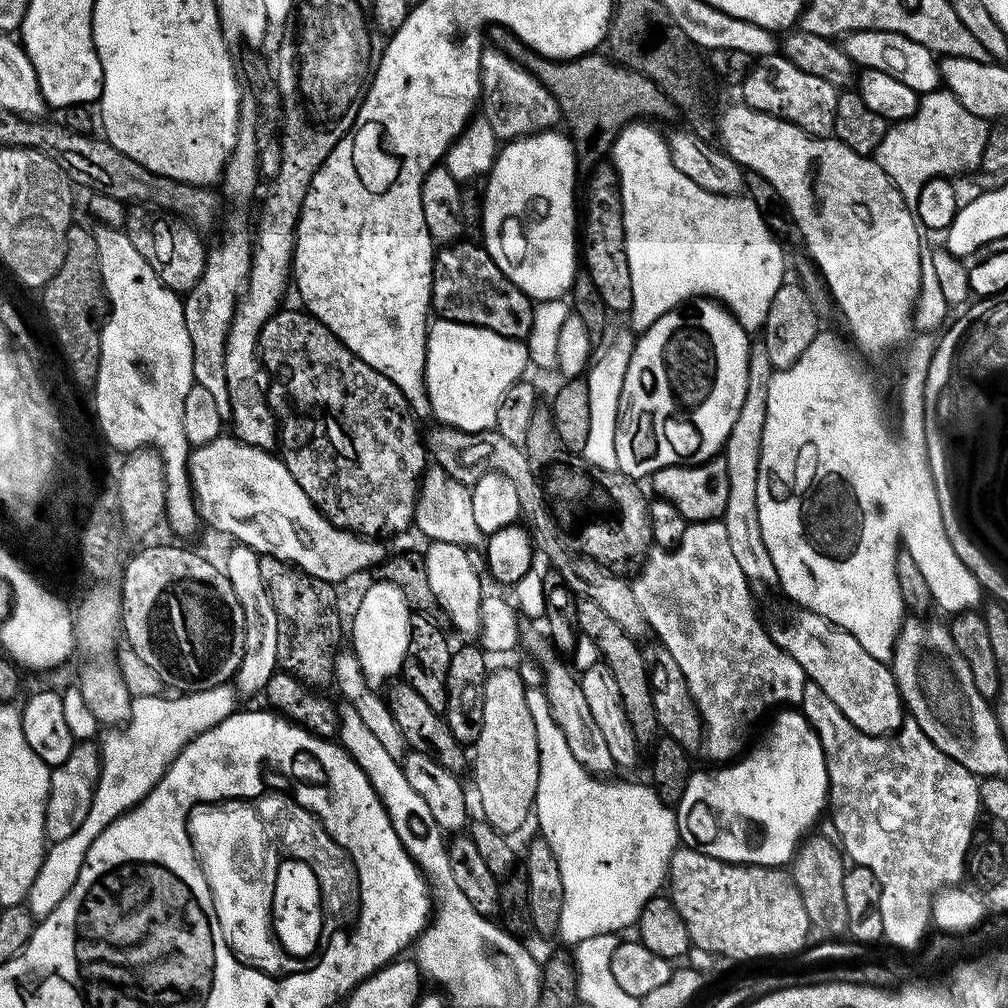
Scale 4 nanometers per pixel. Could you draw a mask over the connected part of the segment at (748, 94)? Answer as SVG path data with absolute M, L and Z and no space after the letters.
M783 54L765 56L753 63L742 91L743 103L754 110L782 118L812 136L828 138L833 135L838 89L830 82L822 82L822 78L814 78L814 74L806 74L806 70L798 70L798 66L794 66L794 62L787 60Z

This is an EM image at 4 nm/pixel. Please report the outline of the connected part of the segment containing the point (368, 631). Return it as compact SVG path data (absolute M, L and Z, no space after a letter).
M373 582L363 595L362 602L359 602L353 618L350 648L355 652L368 683L379 686L380 683L383 685L399 677L404 666L406 650L410 646L410 622L413 618L406 598L402 598L402 590L398 590L398 586L393 584Z

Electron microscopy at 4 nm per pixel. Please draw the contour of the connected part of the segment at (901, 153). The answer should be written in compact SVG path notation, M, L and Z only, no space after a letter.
M947 90L925 92L919 97L915 116L893 123L882 146L878 146L875 161L891 176L906 198L920 193L921 181L912 177L917 172L920 178L952 178L955 172L975 169L981 163L983 152L990 141L989 125L981 116L970 114L966 106Z

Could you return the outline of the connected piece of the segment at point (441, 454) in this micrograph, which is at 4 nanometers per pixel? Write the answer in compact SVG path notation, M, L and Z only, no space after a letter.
M435 426L436 428L432 428L429 432L426 432L426 448L430 453L431 459L432 456L437 460L439 471L445 472L446 475L449 475L450 478L456 479L458 482L465 484L467 486L474 485L483 475L487 472L500 472L505 475L506 478L510 480L514 484L514 488L518 494L518 502L520 503L520 516L522 517L523 523L527 525L530 529L531 533L531 541L533 545L538 549L539 555L540 552L545 556L546 559L549 560L551 567L558 574L562 574L562 578L566 582L566 586L571 592L576 593L577 597L589 600L590 602L595 602L597 606L602 606L602 610L606 610L606 614L610 614L610 618L614 618L614 622L618 622L618 626L622 626L622 630L626 630L626 634L630 634L631 636L635 636L637 638L643 637L643 632L647 633L649 631L648 623L644 620L644 615L642 614L642 610L638 606L638 602L634 599L634 590L632 589L631 583L626 579L623 580L623 575L617 574L613 569L607 568L604 564L600 564L594 558L590 558L586 554L582 554L578 551L578 549L572 545L571 540L568 539L567 536L564 535L563 532L560 531L560 528L556 525L556 520L552 517L552 511L548 509L548 503L546 502L546 498L544 497L544 491L542 490L542 486L538 482L538 478L534 474L534 470L530 470L530 462L528 461L528 456L525 454L523 448L519 448L518 446L514 446L514 442L508 441L506 438L502 438L502 434L498 434L495 430L489 430L487 432L463 432L462 430L458 430L457 428L450 428L447 426Z

